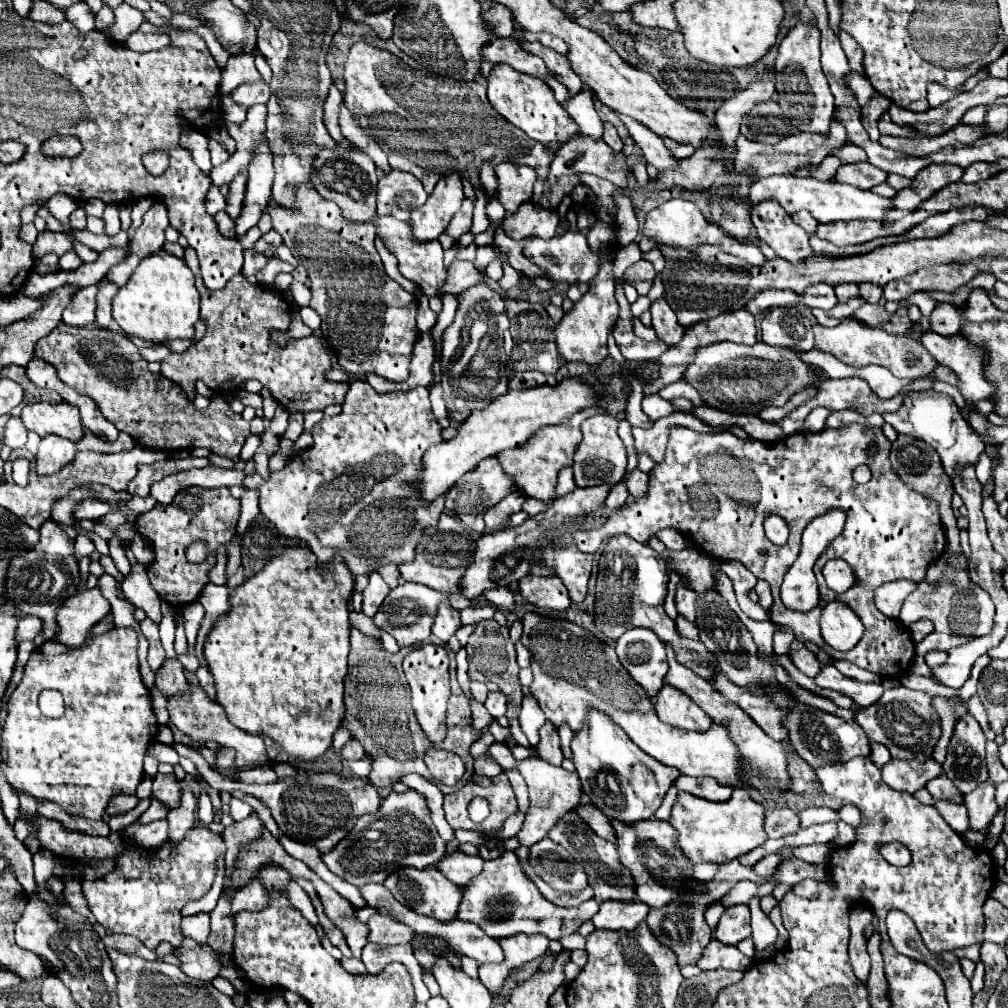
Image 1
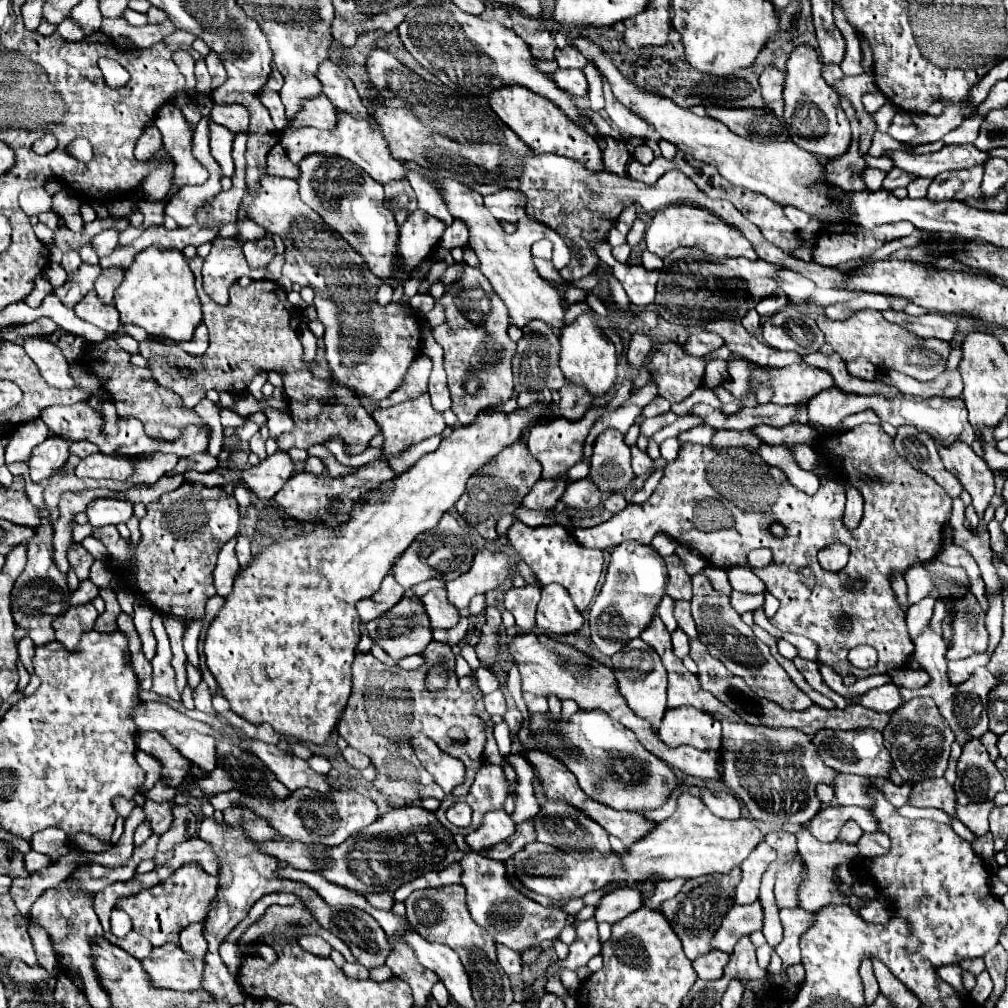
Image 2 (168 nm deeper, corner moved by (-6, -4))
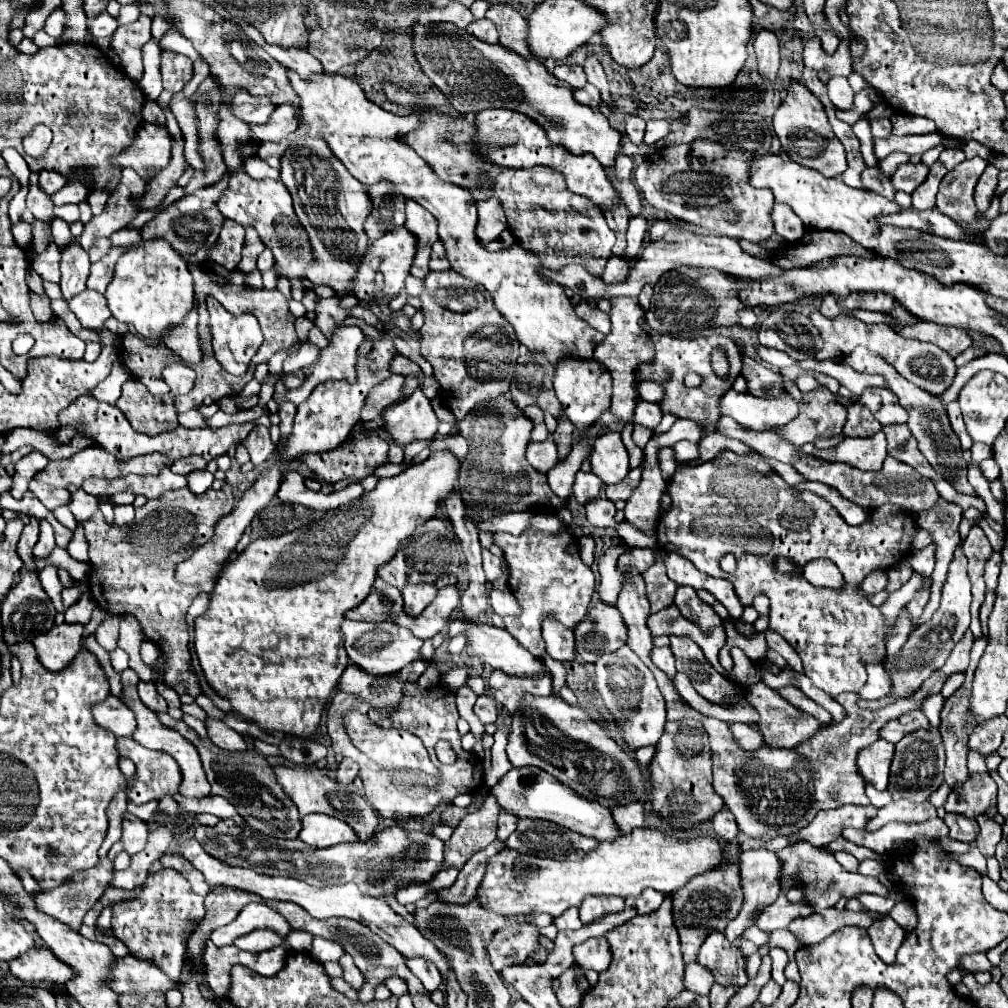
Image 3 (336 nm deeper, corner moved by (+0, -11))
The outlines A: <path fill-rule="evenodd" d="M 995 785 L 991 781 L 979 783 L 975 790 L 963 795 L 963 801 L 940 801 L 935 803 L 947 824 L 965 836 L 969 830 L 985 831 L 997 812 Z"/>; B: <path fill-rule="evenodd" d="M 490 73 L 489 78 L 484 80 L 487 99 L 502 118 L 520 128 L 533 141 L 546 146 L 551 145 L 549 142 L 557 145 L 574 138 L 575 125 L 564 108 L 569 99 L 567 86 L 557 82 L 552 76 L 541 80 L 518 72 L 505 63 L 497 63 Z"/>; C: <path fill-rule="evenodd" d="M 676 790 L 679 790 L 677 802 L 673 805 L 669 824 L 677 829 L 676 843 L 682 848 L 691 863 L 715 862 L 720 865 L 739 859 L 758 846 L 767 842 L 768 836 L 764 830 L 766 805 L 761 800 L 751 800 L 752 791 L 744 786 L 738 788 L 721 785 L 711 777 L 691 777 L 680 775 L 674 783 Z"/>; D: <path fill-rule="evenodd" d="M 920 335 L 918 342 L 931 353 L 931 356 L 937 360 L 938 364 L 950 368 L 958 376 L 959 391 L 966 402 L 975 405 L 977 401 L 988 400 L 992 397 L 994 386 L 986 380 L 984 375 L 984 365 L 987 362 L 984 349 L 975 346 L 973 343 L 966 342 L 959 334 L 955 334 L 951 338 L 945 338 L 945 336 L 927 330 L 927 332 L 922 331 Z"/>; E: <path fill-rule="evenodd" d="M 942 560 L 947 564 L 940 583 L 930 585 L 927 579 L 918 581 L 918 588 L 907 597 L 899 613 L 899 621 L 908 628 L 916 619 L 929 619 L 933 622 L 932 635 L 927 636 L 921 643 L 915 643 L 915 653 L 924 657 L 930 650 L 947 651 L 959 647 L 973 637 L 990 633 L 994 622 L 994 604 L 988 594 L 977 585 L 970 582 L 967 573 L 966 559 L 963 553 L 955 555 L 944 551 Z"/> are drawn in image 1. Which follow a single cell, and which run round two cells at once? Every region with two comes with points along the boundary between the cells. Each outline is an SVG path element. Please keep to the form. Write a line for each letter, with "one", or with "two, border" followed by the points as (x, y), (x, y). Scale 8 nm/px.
A: two, border (963, 801), (962, 803), (966, 807), (971, 829)
B: two, border (544, 80), (552, 90), (554, 97), (563, 106)
C: two, border (733, 789), (730, 798), (724, 801), (711, 801), (693, 793), (679, 791)
D: one
E: one

